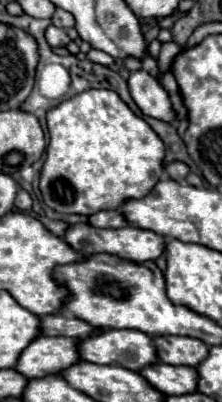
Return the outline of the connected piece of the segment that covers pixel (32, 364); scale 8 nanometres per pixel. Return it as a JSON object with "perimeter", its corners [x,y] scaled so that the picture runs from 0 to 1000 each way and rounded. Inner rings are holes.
{"perimeter":[[[171,838],[153,843],[90,883],[72,918],[117,933],[126,943],[180,943],[180,938],[216,938],[216,933],[279,933],[279,923],[297,923],[306,913],[342,908],[360,898],[360,883],[342,883],[342,843],[306,843],[306,838]]]}

